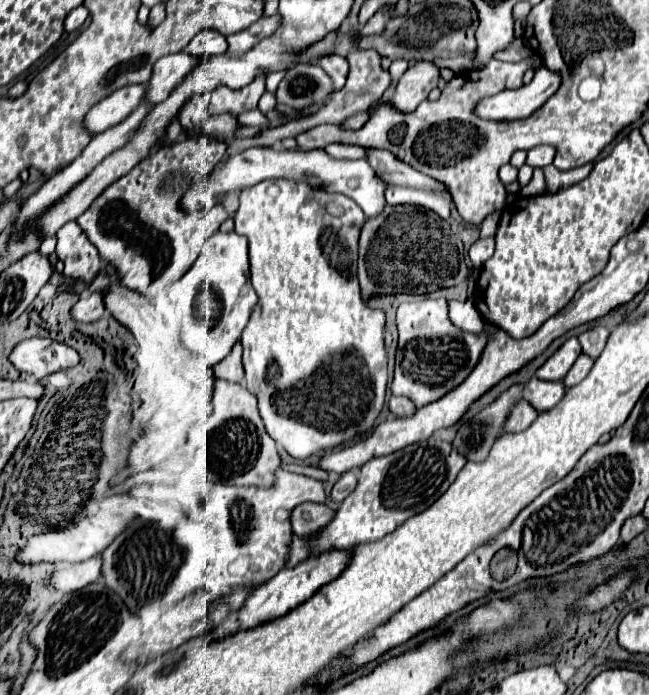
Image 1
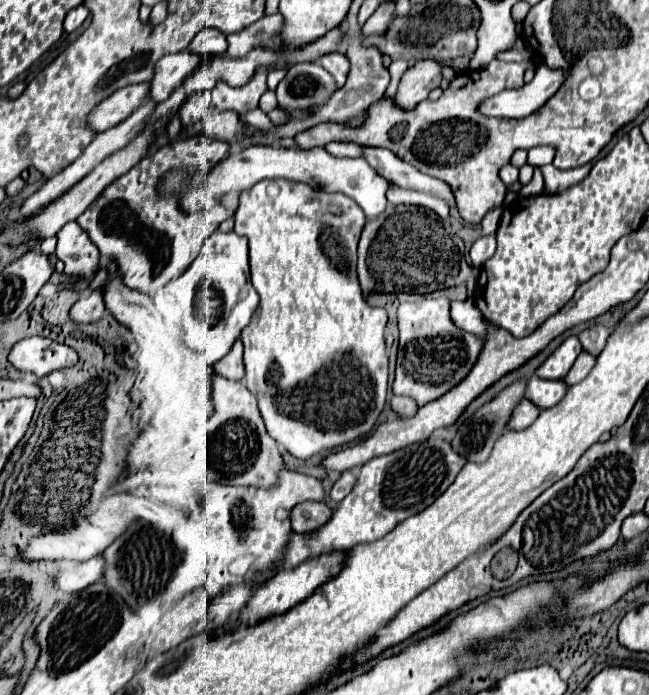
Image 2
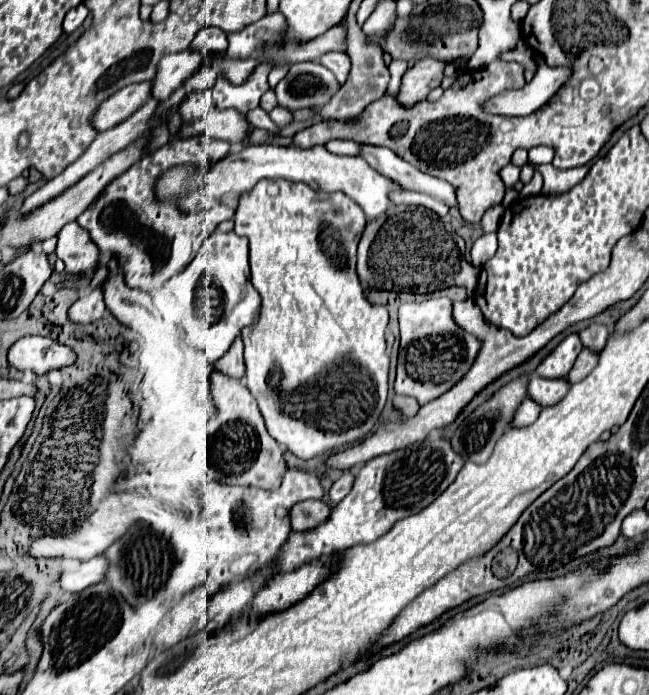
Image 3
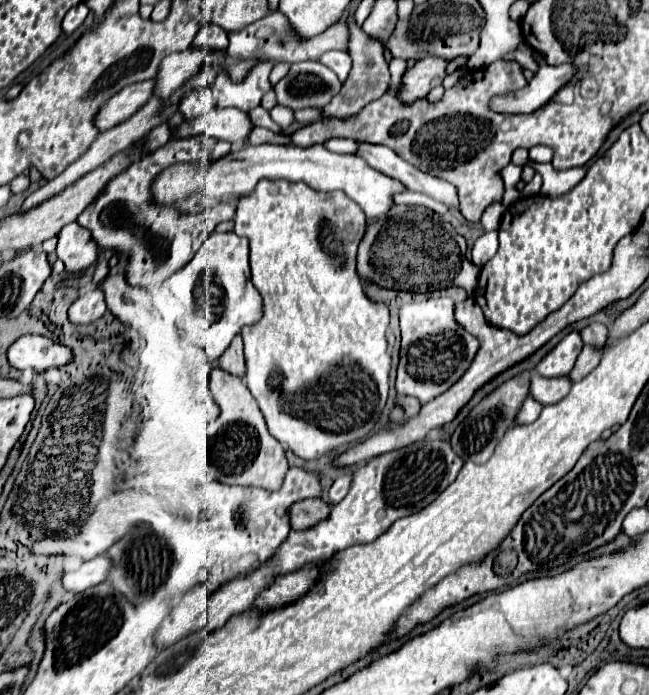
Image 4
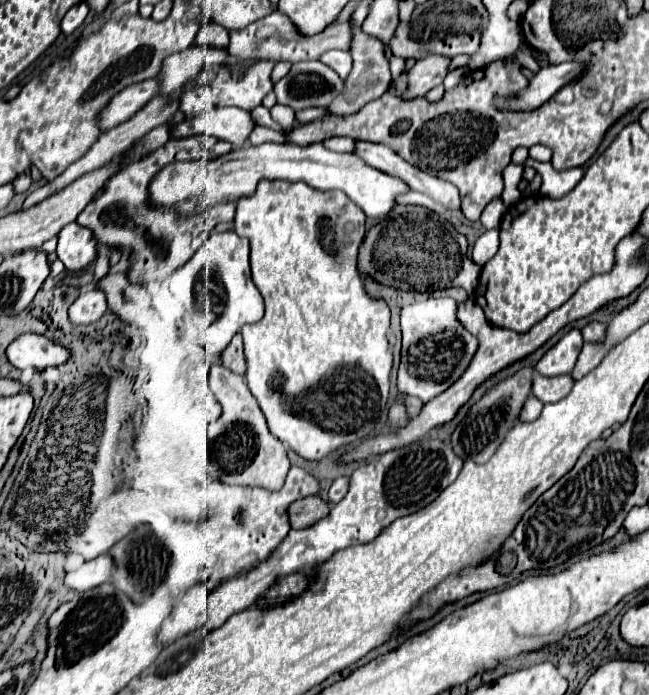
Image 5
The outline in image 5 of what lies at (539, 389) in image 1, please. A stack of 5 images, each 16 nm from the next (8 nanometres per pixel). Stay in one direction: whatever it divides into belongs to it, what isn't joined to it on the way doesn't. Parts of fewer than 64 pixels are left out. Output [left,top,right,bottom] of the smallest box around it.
[532,371,574,404]

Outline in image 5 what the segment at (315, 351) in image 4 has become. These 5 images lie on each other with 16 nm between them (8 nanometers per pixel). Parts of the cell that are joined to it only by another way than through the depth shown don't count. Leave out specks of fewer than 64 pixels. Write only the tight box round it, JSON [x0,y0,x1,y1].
[234,180,392,460]

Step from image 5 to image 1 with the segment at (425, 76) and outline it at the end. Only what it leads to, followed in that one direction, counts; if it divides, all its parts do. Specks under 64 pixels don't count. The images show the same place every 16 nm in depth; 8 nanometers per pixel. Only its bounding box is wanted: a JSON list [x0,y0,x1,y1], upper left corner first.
[390,62,440,112]

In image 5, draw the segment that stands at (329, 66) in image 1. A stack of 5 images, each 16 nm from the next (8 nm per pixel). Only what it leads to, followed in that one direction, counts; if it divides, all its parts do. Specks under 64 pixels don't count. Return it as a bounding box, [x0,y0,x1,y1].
[320,50,352,80]

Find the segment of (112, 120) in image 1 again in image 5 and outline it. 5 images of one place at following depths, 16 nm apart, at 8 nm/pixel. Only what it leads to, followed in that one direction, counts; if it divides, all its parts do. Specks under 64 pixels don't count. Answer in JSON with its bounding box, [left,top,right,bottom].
[98,80,158,130]

